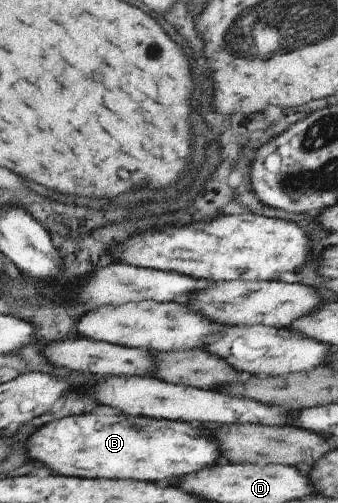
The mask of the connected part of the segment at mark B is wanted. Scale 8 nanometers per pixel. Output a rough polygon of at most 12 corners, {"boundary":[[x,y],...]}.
{"boundary":[[80,414],[28,454],[64,476],[170,484],[218,458],[184,421]]}

